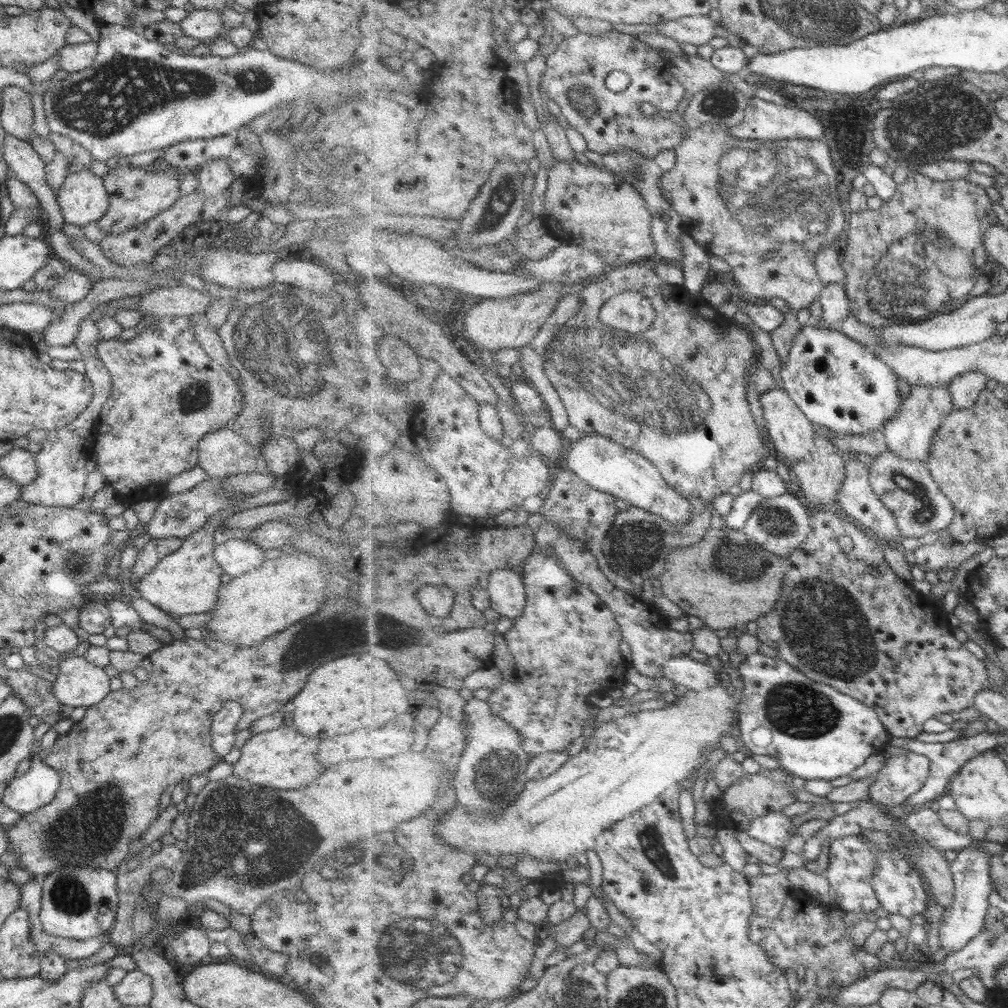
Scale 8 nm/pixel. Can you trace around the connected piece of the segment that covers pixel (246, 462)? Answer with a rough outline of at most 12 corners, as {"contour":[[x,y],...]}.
{"contour":[[230,427],[199,442],[197,465],[216,480],[271,474],[263,453]]}

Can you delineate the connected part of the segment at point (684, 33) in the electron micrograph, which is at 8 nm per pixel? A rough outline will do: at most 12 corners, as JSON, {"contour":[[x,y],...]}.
{"contour":[[710,16],[664,21],[655,27],[664,36],[697,47],[718,36]]}

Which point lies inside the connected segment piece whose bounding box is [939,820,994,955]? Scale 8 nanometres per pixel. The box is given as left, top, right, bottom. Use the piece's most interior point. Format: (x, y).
(964, 920)

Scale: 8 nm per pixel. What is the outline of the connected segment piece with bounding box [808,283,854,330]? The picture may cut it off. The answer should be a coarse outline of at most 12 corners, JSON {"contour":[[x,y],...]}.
{"contour":[[842,283],[821,294],[821,320],[808,324],[834,330],[854,314]]}

